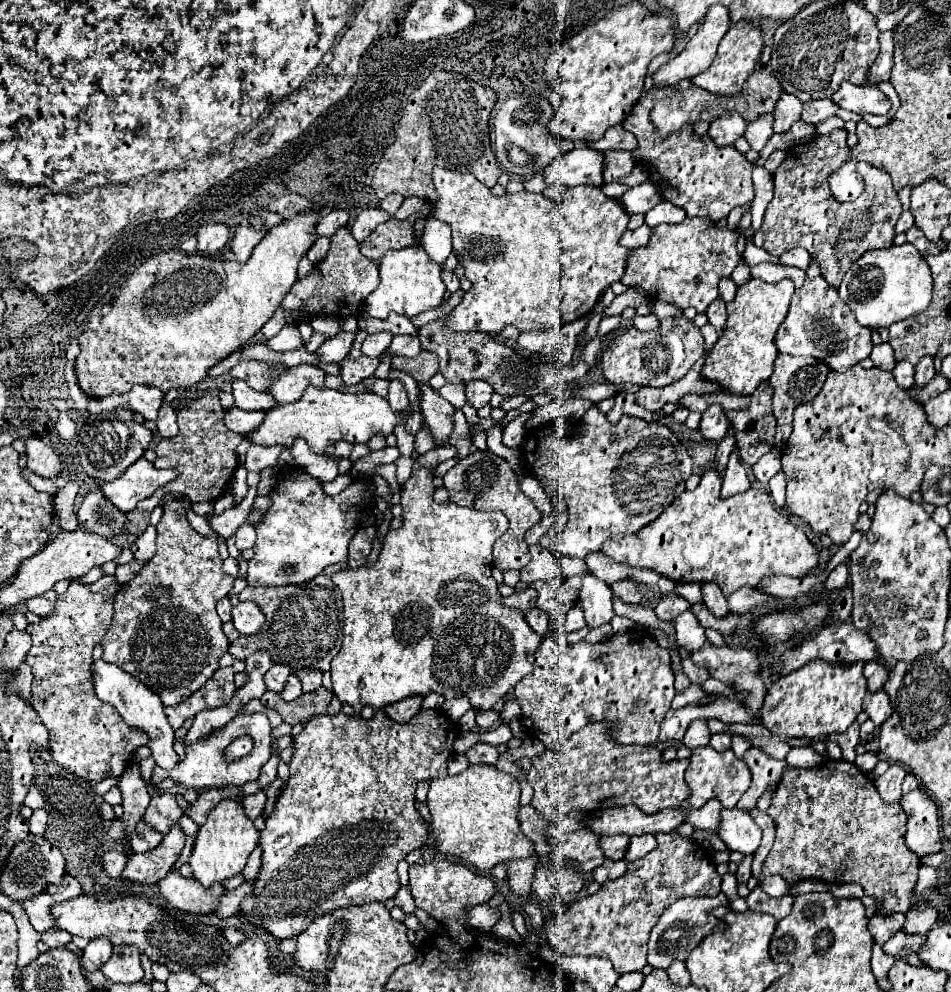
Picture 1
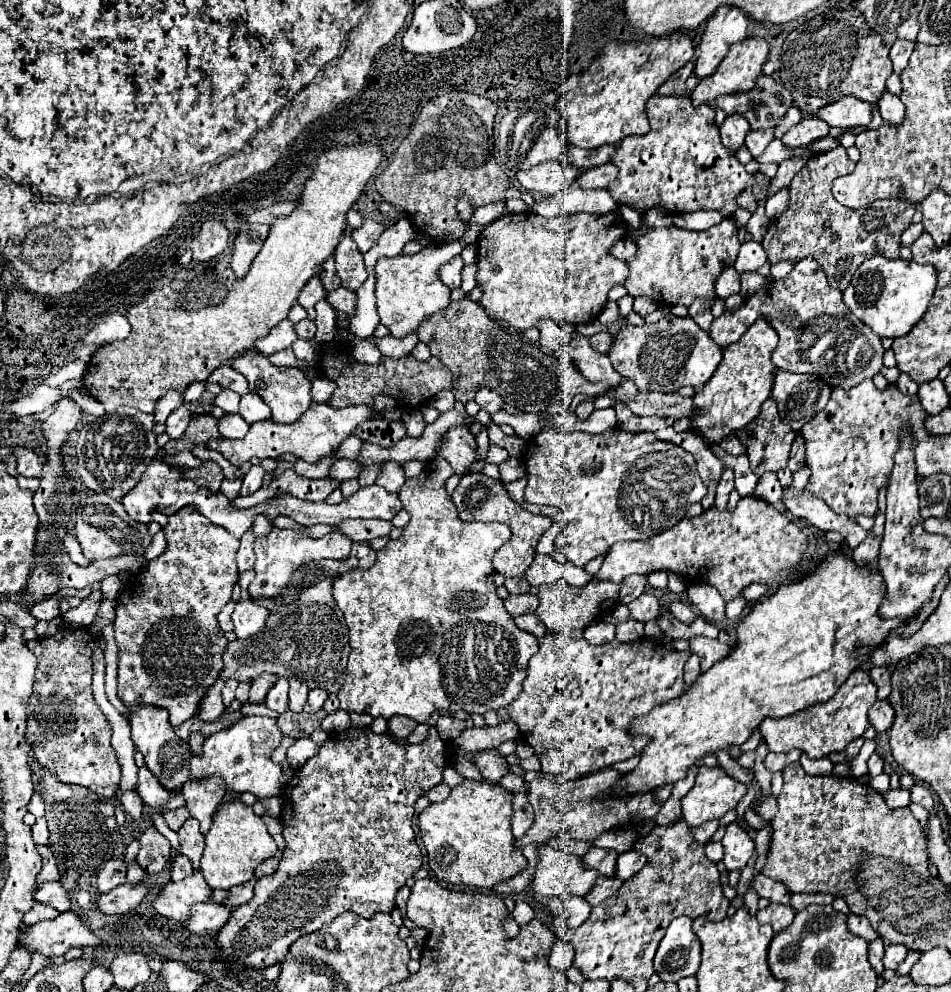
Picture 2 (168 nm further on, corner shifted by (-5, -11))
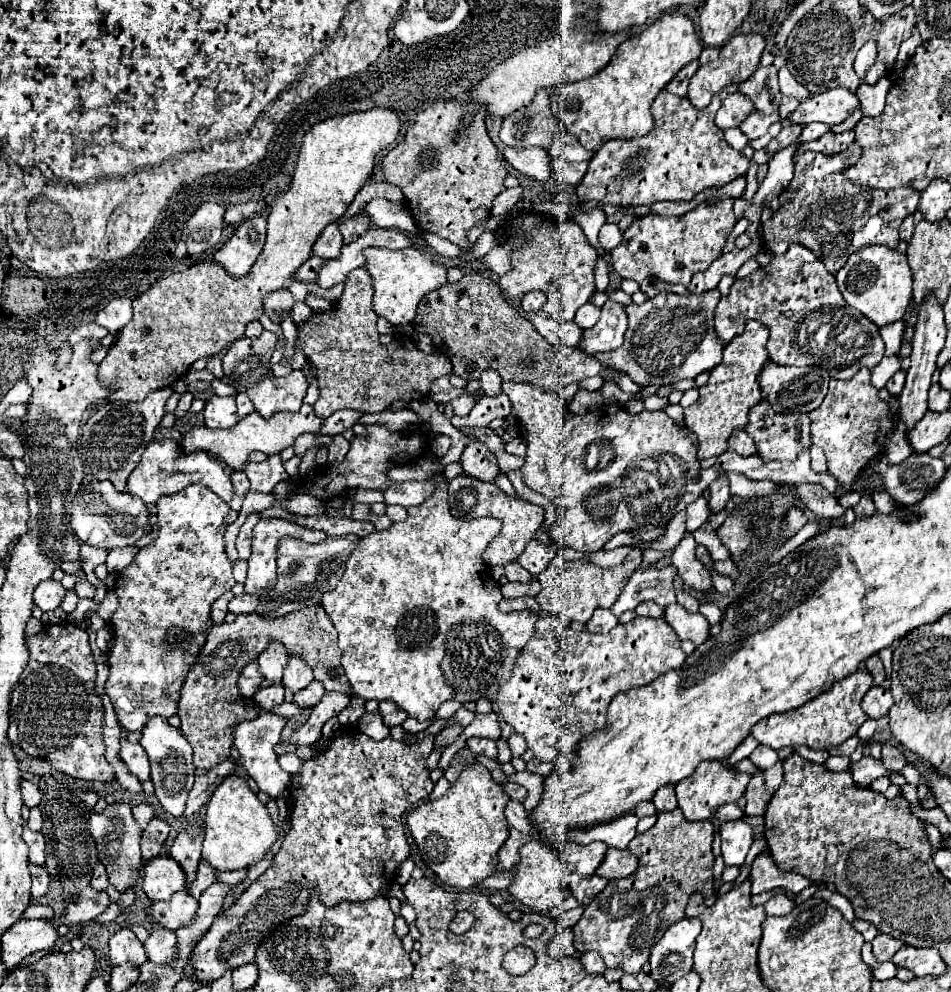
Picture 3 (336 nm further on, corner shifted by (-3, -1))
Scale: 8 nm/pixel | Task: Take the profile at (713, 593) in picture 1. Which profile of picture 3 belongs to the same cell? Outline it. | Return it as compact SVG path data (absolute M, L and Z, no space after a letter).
M687 533L679 543L677 547L673 549L673 555L671 555L671 565L677 567L679 571L679 577L693 589L697 591L703 591L703 593L709 593L713 589L713 581L711 581L711 575L707 571L707 567L695 557L695 539L691 533Z

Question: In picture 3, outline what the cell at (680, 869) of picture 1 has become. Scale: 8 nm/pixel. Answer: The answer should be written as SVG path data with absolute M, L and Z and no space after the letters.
M681 809L659 813L655 827L651 827L647 833L637 833L633 841L629 843L629 851L639 859L639 867L631 877L609 881L607 889L591 901L591 905L585 907L583 917L573 927L575 933L575 949L579 953L595 951L603 957L605 965L611 969L621 969L623 973L639 973L641 967L649 961L651 947L655 941L663 937L667 927L671 923L685 917L687 901L693 893L703 893L713 883L713 823L711 821L687 821L681 813Z

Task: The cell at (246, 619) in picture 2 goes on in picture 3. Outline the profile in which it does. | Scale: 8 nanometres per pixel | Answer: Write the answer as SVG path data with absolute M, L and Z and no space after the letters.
M243 593L243 595L233 597L233 599L229 601L229 611L231 611L231 613L235 613L235 615L255 613L257 603L259 603L259 599L257 599L255 595L247 595L247 593Z

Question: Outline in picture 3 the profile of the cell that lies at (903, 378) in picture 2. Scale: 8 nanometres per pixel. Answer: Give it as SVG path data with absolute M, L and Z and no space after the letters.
M899 369L899 371L897 371L897 373L887 381L885 387L887 387L887 391L889 391L891 395L897 397L897 395L901 393L901 389L903 389L903 381L905 381L905 371Z

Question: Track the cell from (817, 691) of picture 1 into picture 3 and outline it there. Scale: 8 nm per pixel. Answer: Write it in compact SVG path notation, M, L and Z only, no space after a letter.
M859 667L855 673L851 673L849 677L845 677L843 681L837 681L829 691L825 691L823 695L811 699L809 703L781 713L781 715L769 715L765 719L761 719L751 735L761 743L767 745L771 749L779 749L779 747L799 747L799 745L807 745L809 749L829 749L835 745L841 745L845 739L853 737L857 733L857 729L865 723L867 715L861 709L861 697L871 689L873 679L871 673L867 673L865 667Z

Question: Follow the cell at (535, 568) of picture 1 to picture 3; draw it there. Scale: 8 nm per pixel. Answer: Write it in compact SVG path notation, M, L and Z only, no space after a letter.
M529 541L527 543L527 547L525 547L525 551L519 555L519 563L531 573L531 575L539 575L553 559L555 559L555 555L557 555L557 551L553 549L553 547L547 547L547 545L543 545L543 543L539 543L539 541Z

